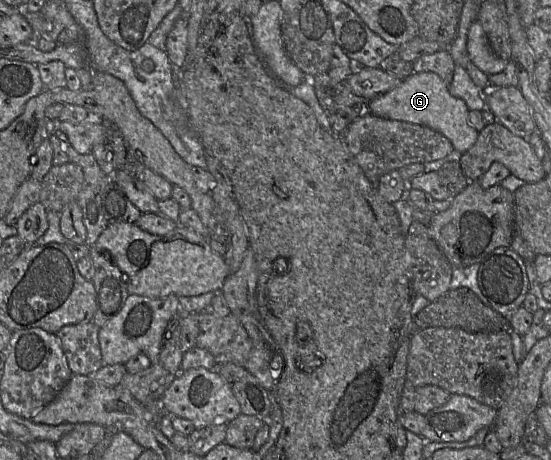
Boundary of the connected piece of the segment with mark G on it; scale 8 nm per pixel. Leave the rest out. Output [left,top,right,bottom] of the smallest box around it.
[367,72,478,153]

